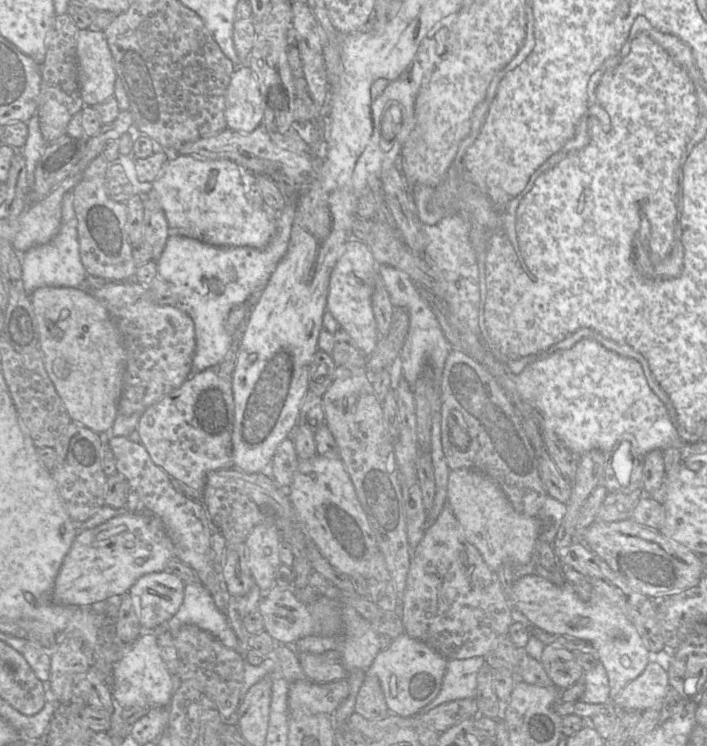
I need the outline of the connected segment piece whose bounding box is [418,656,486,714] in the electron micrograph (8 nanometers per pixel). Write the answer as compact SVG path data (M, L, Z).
M483 656L447 660L439 693L431 702L422 707L418 714L424 714L445 702L474 698L476 695L477 674L485 663Z

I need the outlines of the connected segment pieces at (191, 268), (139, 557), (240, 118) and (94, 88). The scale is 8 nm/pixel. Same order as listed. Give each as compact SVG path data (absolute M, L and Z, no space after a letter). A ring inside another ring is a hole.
M299 193L296 194L294 199L288 199L285 207L277 214L276 234L271 242L262 249L252 247L218 247L198 239L174 233L169 234L164 250L159 259L156 261L157 276L165 281L176 295L177 307L185 311L193 320L196 348L192 360L192 373L201 372L208 368L217 368L218 364L223 360L228 352L233 341L241 341L248 325L250 312L248 312L245 316L239 328L233 335L228 333L225 328L228 315L231 309L239 304L248 303L251 307L254 307L257 304L272 273L286 255L293 220L295 217L298 196ZM213 278L218 279L224 285L224 290L222 292L214 292L210 289L207 279Z
M128 512L116 516L97 527L80 530L67 553L56 576L52 589L53 602L66 606L91 606L104 604L110 598L121 598L143 575L166 570L166 565L175 557L175 548L164 524L149 512Z
M247 64L236 67L226 92L227 128L251 133L262 124L263 103L257 79Z
M78 29L77 59L84 104L95 106L113 97L117 74L103 31Z

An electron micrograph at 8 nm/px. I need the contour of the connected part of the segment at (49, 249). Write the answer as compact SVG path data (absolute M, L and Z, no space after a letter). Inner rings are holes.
M71 191L63 197L60 229L56 236L48 243L33 246L23 253L22 277L28 295L42 286L79 288L85 285L87 272L80 258L77 226Z

